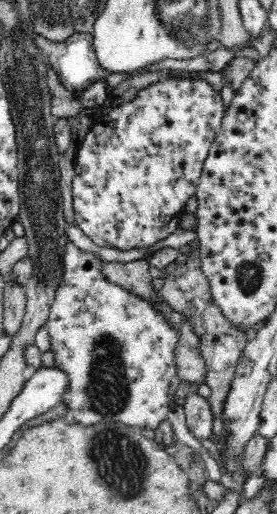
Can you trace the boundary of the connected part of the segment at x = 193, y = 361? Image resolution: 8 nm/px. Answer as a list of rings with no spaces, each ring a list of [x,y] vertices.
[[[168,305],[159,306],[161,313],[167,315],[167,319],[175,325],[182,326],[181,342],[177,348],[177,371],[179,378],[189,384],[203,384],[206,376],[206,367],[199,351],[200,343],[198,337],[193,333],[190,322],[181,314],[173,311]]]

